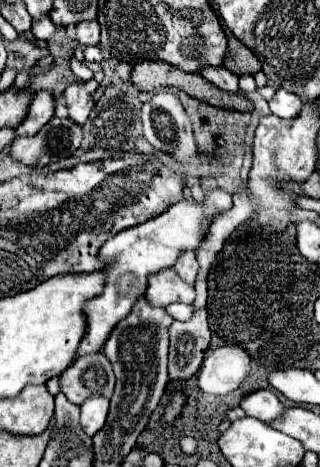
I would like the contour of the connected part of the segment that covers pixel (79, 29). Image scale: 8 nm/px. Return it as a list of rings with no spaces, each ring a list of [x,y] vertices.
[[[96,19],[76,25],[76,41],[78,41],[82,47],[98,45],[98,39],[100,39],[100,25],[98,25]]]

